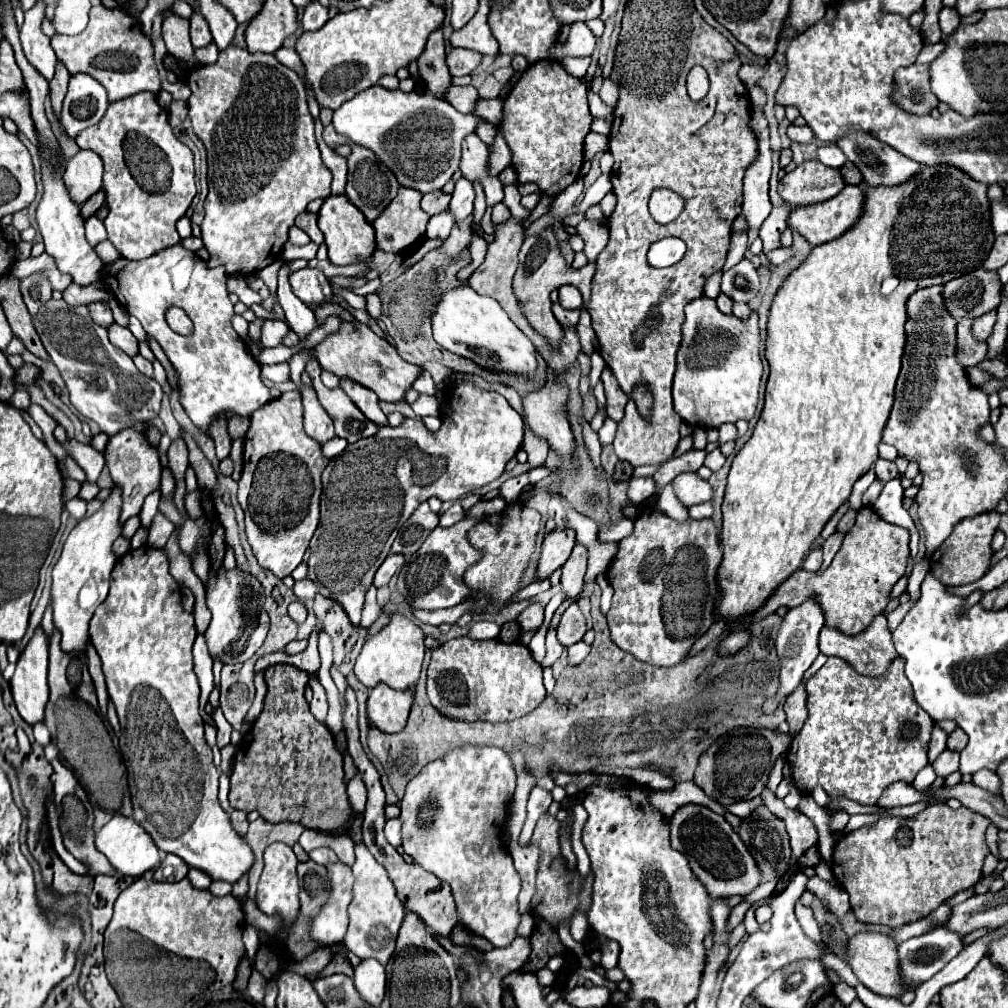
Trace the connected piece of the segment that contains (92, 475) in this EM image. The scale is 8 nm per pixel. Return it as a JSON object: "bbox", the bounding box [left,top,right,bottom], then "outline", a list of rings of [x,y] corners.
{"bbox":[70,441,104,483],"outline":[[[70,441],[72,445],[72,459],[84,469],[86,477],[90,483],[96,483],[98,479],[98,473],[104,469],[104,457],[100,451],[92,449],[90,445],[86,443],[78,443],[78,441]]]}

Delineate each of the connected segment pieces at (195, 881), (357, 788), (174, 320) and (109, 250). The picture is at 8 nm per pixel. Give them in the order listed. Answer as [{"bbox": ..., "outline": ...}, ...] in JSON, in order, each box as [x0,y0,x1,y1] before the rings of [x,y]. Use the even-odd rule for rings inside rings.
[{"bbox":[186,869,212,889],"outline":[[[190,869],[186,877],[192,883],[192,887],[196,887],[196,889],[208,889],[208,885],[212,883],[212,879],[206,873],[202,873],[200,869]]]},{"bbox":[348,773,366,811],"outline":[[[356,773],[348,781],[348,799],[356,811],[364,811],[364,807],[366,807],[366,785],[364,785],[360,773]]]},{"bbox":[166,307,192,335],"outline":[[[170,307],[166,311],[166,319],[168,319],[168,325],[176,333],[180,333],[180,335],[190,335],[192,333],[192,321],[180,307]]]},{"bbox":[96,241,120,265],"outline":[[[102,241],[102,245],[98,245],[96,247],[96,253],[100,255],[100,259],[108,265],[108,263],[114,263],[114,259],[118,257],[120,259],[120,253],[112,247],[112,243],[110,241]]]}]

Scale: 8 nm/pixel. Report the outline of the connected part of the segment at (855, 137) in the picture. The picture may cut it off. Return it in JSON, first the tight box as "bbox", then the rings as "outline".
{"bbox":[838,133,922,187],"outline":[[[848,133],[844,141],[838,141],[838,147],[860,169],[870,187],[902,185],[922,171],[920,163],[882,145],[882,141],[874,141],[874,137],[866,137],[866,133]]]}

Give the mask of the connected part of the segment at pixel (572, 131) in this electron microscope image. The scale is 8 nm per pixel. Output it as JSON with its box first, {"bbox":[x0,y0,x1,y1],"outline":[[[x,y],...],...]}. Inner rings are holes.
{"bbox":[498,59,592,197],"outline":[[[542,59],[538,63],[532,63],[522,73],[516,87],[506,95],[504,117],[498,129],[504,135],[506,143],[510,145],[512,167],[516,169],[520,183],[534,181],[544,195],[556,197],[560,191],[564,191],[568,185],[576,181],[576,177],[580,175],[582,161],[584,161],[584,137],[590,133],[590,123],[592,123],[588,101],[586,101],[586,91],[588,91],[588,85],[582,79],[570,75],[560,65],[560,61]]]}

